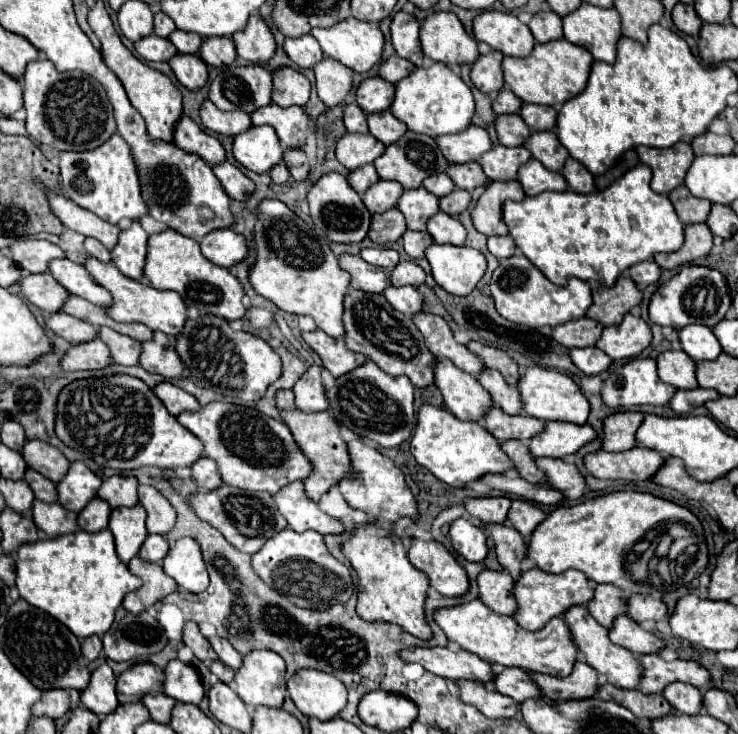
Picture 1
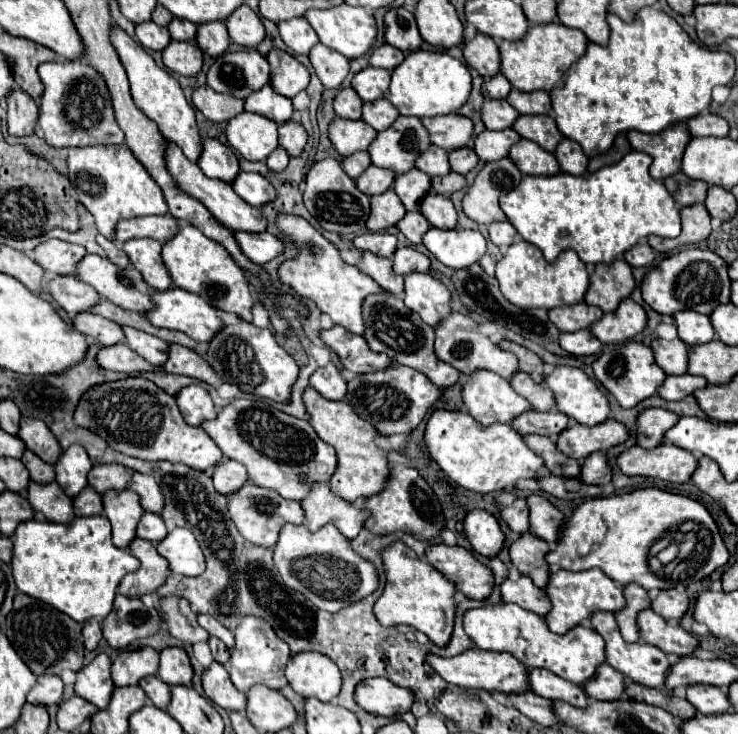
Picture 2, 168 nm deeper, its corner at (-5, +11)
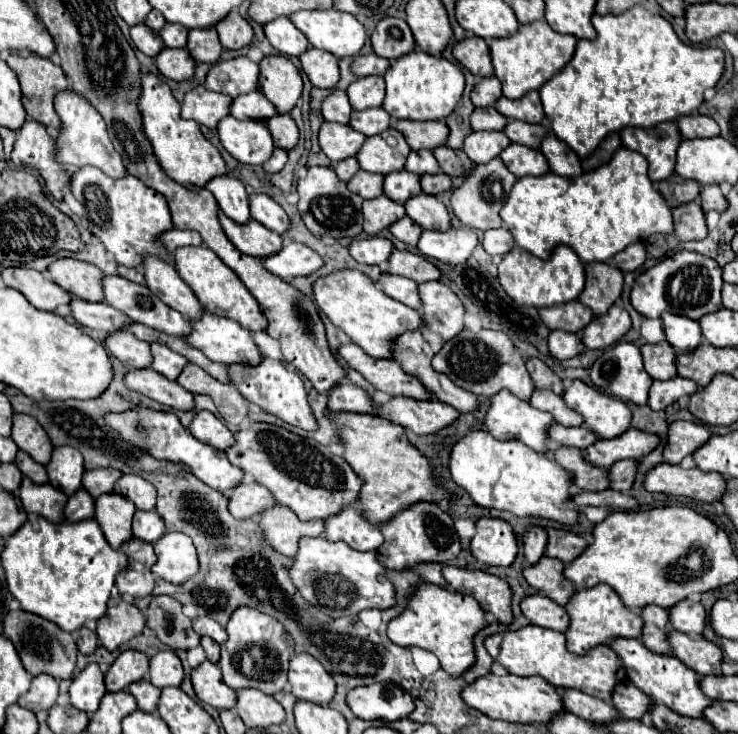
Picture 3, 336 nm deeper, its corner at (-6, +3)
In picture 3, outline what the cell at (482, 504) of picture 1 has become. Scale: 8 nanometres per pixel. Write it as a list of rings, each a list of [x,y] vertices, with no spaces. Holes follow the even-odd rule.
[[[534,527],[526,533],[524,537],[524,557],[528,559],[530,565],[536,565],[536,561],[540,561],[540,557],[546,551],[546,543],[548,543],[548,533],[540,527]]]

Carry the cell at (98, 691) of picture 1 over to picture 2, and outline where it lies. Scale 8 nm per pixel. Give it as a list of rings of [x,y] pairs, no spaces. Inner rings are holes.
[[[99,653],[87,667],[77,673],[75,693],[99,709],[109,705],[113,689],[115,685],[111,679],[111,659],[105,653]]]

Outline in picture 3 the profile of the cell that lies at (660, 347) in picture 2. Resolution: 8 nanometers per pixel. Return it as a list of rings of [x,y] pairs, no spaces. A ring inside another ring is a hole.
[[[668,341],[660,343],[646,343],[640,347],[644,369],[652,379],[666,381],[670,377],[676,377],[676,353],[668,345]]]

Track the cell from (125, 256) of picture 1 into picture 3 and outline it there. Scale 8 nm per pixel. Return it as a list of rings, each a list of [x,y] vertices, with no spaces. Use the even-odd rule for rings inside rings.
[[[146,257],[144,261],[146,271],[146,285],[148,289],[160,297],[168,307],[180,311],[186,319],[196,321],[200,313],[204,313],[202,303],[194,295],[194,291],[188,287],[188,283],[182,281],[182,277],[176,273],[176,269],[158,257]]]

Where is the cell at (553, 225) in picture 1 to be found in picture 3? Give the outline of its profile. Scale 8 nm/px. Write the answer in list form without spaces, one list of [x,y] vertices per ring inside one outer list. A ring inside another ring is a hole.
[[[620,147],[612,159],[594,171],[582,173],[580,177],[562,177],[556,173],[548,173],[542,177],[520,177],[508,195],[506,205],[500,209],[500,217],[506,223],[508,231],[516,237],[514,241],[518,247],[526,249],[528,253],[548,259],[556,245],[570,245],[584,263],[590,261],[608,261],[628,243],[644,241],[656,233],[672,233],[672,213],[666,205],[664,197],[654,189],[652,181],[648,179],[648,161],[626,147]]]

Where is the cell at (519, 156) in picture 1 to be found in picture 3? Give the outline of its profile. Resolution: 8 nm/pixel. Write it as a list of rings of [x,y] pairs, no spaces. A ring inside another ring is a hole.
[[[472,131],[464,139],[464,153],[478,165],[478,163],[488,163],[500,151],[504,151],[510,145],[508,137],[502,131]]]

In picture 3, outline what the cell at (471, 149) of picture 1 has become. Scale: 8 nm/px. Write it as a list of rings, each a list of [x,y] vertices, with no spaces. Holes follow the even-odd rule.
[[[396,121],[394,129],[404,133],[404,139],[412,149],[436,149],[444,145],[448,127],[444,121]]]

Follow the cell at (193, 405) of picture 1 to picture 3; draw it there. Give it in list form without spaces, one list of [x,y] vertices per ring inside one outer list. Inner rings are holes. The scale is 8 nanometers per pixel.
[[[200,411],[196,413],[192,425],[190,425],[190,433],[202,441],[208,443],[220,451],[226,451],[234,445],[234,435],[230,433],[230,429],[224,425],[222,419],[214,417],[210,411]]]

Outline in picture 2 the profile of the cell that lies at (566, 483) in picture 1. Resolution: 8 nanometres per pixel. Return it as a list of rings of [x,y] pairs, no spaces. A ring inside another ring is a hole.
[[[591,453],[583,459],[583,469],[579,475],[589,485],[607,485],[611,481],[611,469],[603,453]]]

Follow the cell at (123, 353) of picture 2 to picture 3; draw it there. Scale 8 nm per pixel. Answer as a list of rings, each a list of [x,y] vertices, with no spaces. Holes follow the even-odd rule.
[[[138,369],[128,371],[124,377],[128,389],[138,391],[162,405],[168,405],[178,411],[192,411],[194,409],[194,395],[182,389],[176,381],[168,381],[164,375],[156,373],[154,369]]]

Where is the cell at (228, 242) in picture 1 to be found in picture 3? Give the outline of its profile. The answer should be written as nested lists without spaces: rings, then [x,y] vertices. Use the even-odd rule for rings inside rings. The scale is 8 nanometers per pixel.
[[[290,243],[284,245],[280,253],[262,259],[262,263],[268,271],[290,283],[296,277],[308,277],[316,273],[324,265],[324,259],[302,243]]]

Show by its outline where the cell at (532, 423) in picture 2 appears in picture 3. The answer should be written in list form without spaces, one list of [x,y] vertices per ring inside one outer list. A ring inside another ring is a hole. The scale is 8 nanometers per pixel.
[[[554,423],[548,433],[550,433],[550,439],[556,441],[558,445],[568,445],[576,449],[586,449],[596,441],[596,435],[588,427],[564,427]]]

